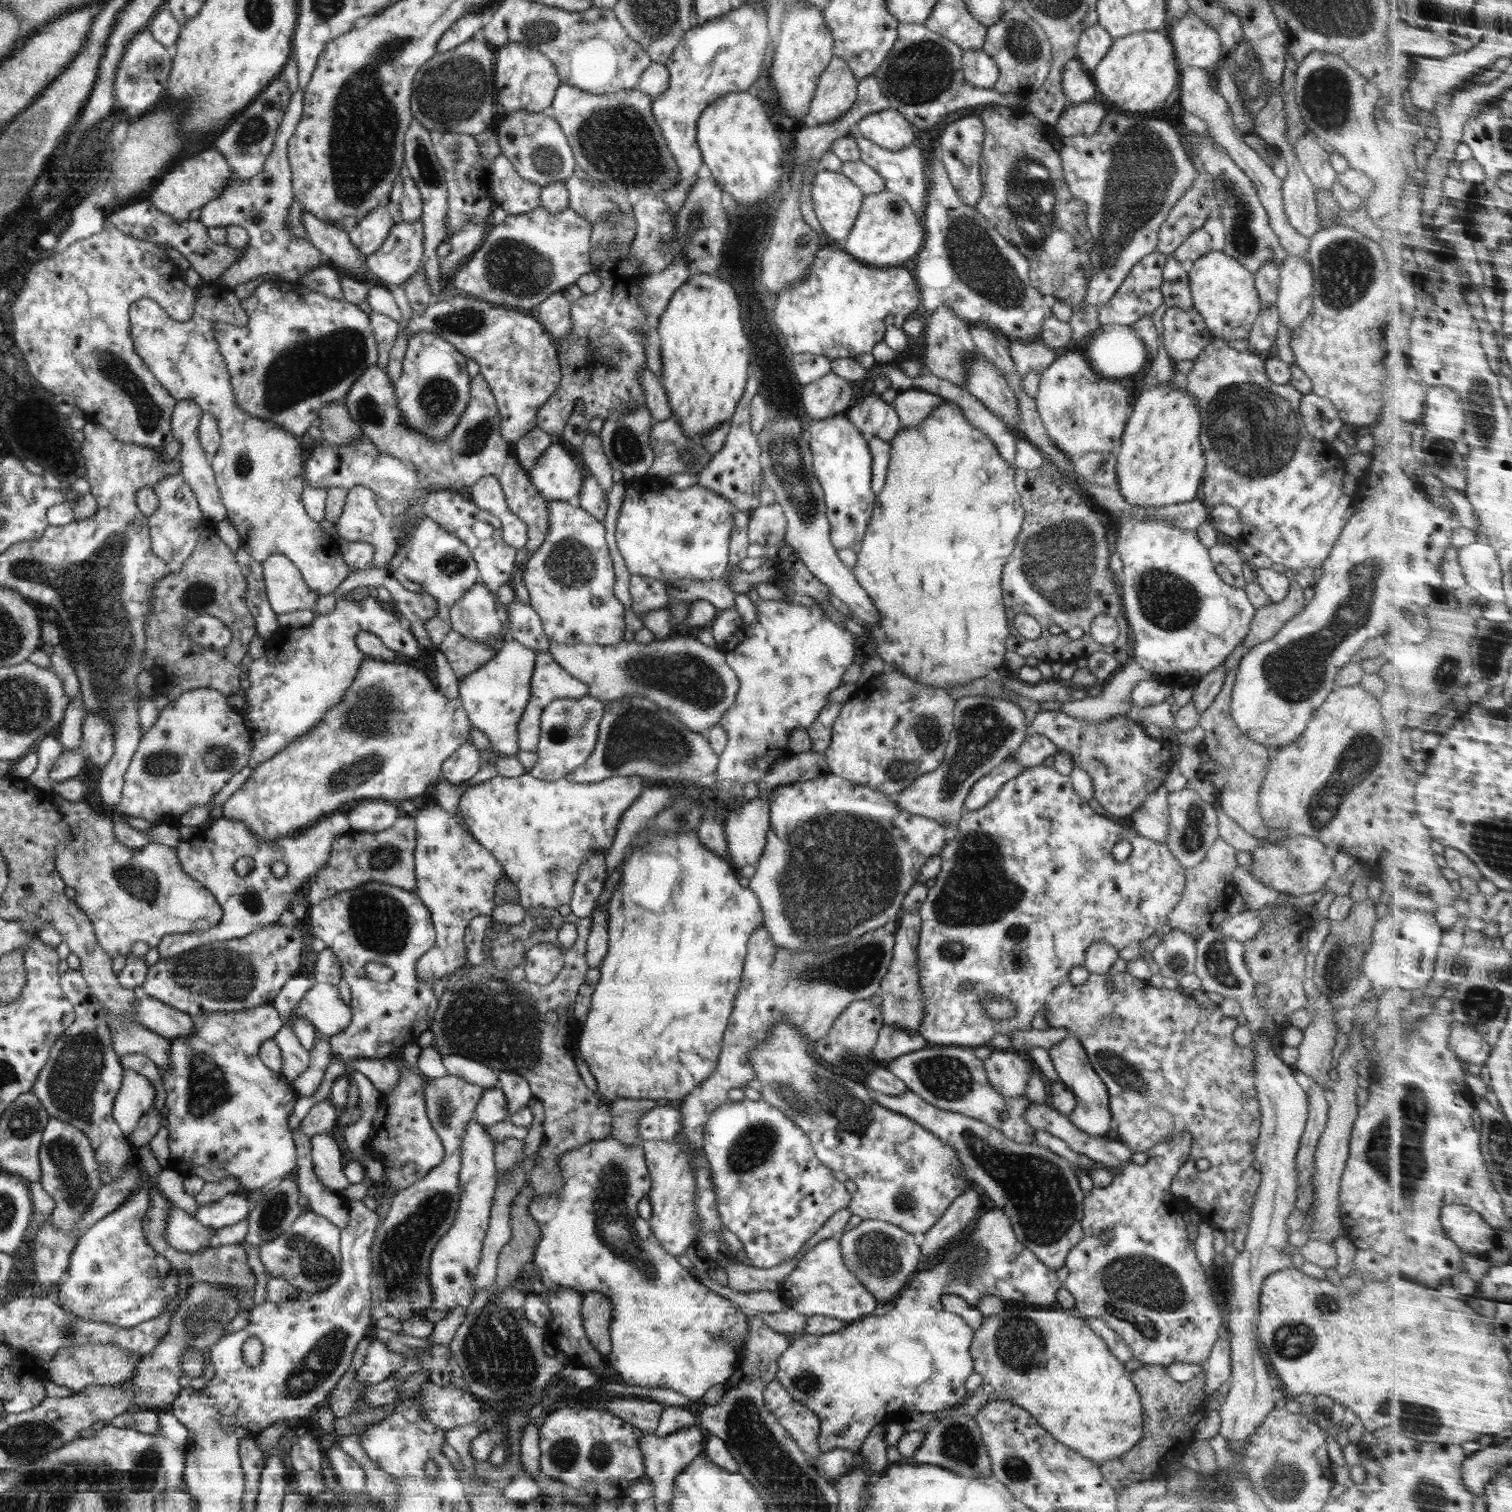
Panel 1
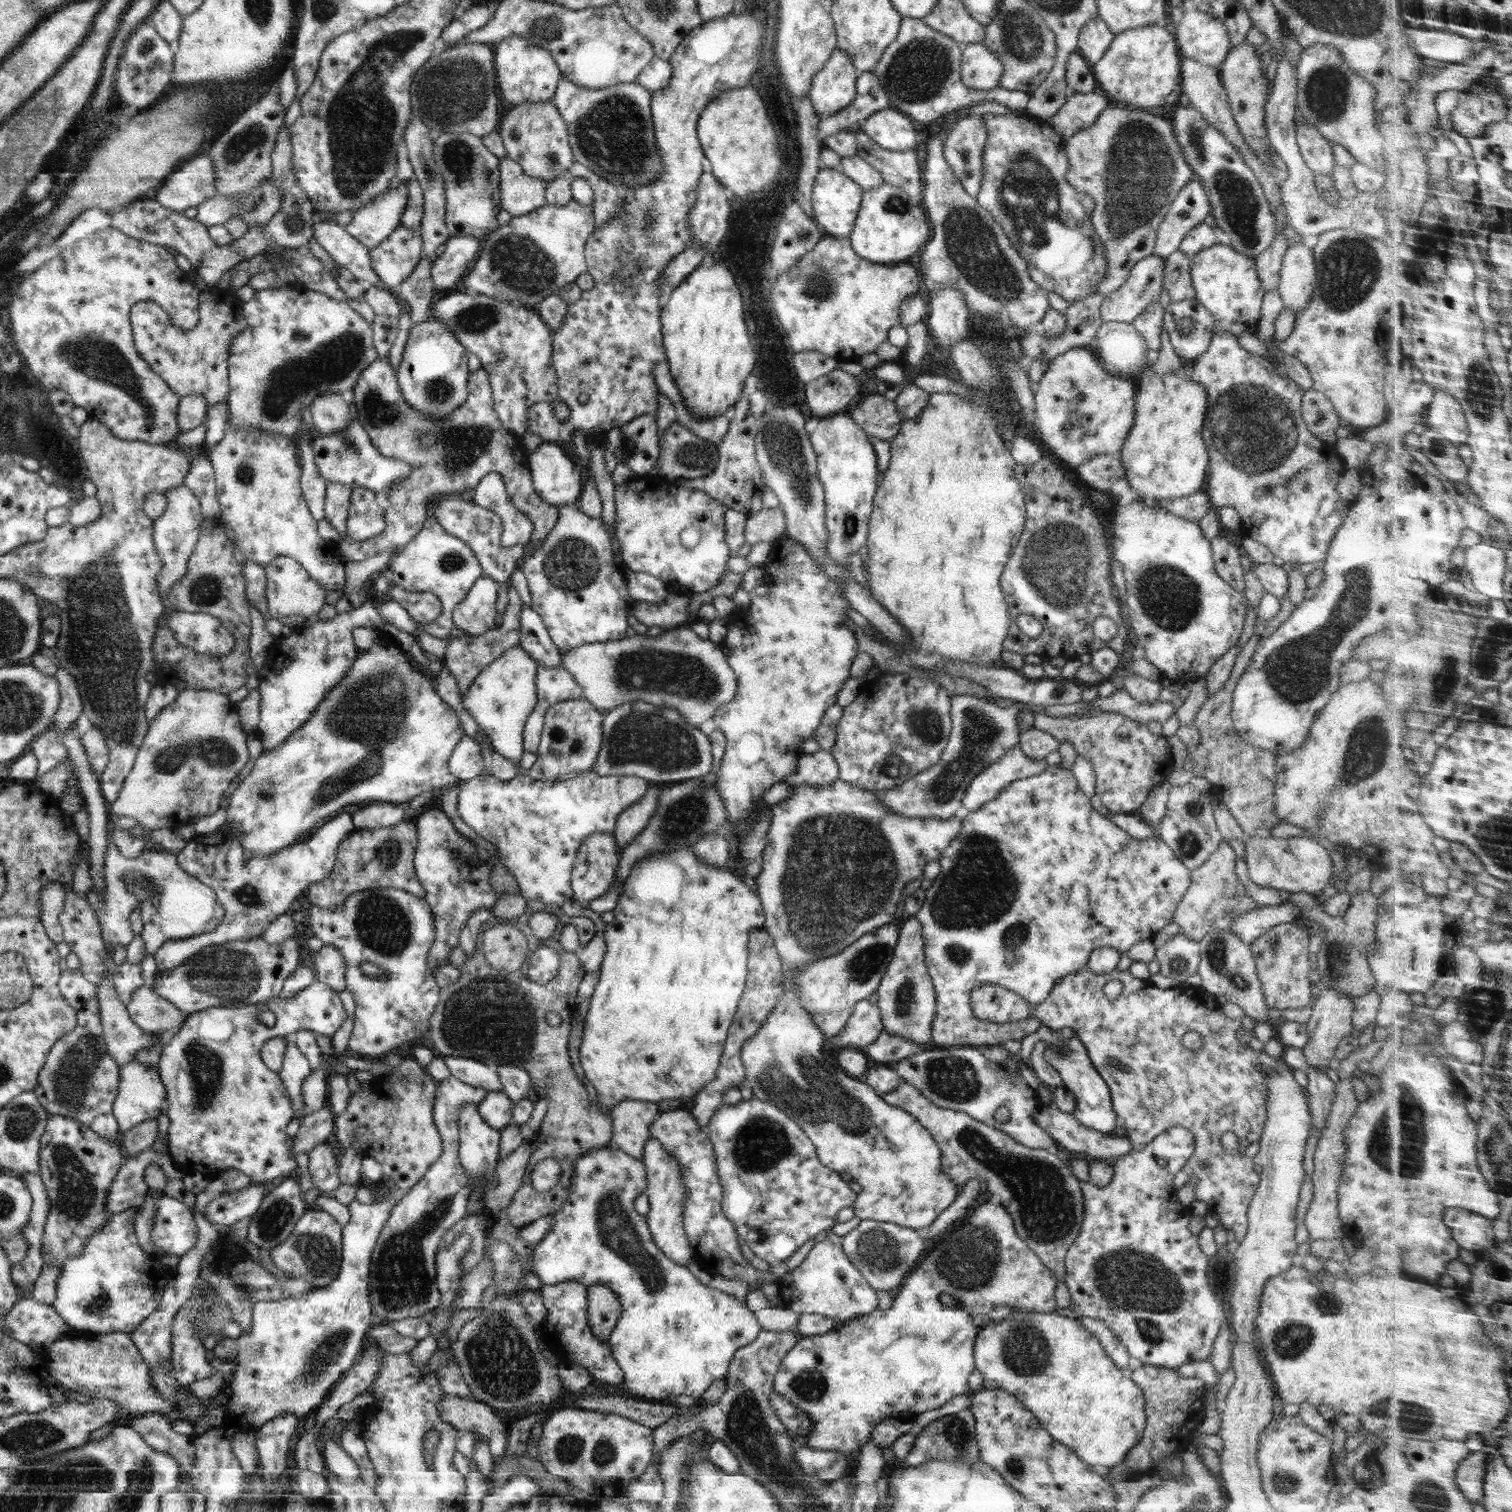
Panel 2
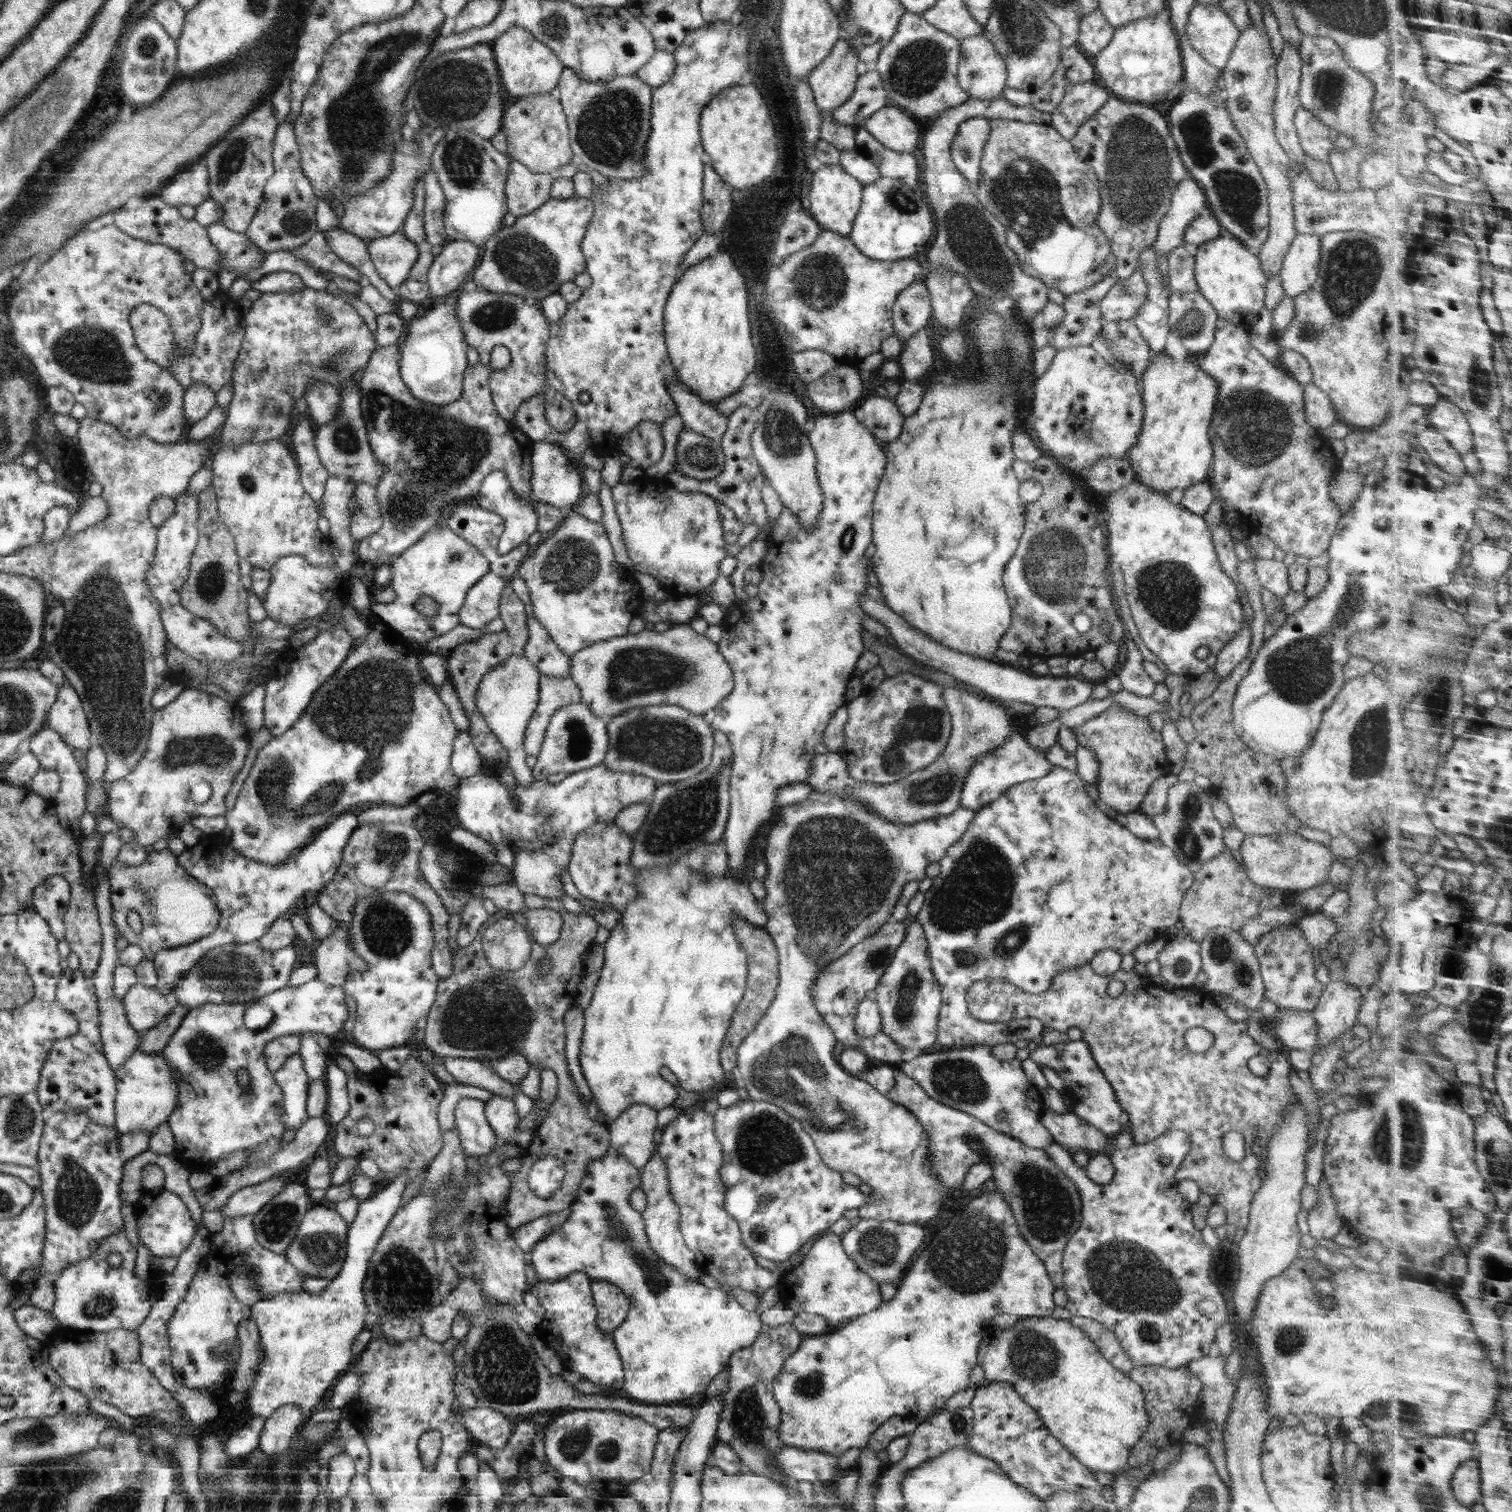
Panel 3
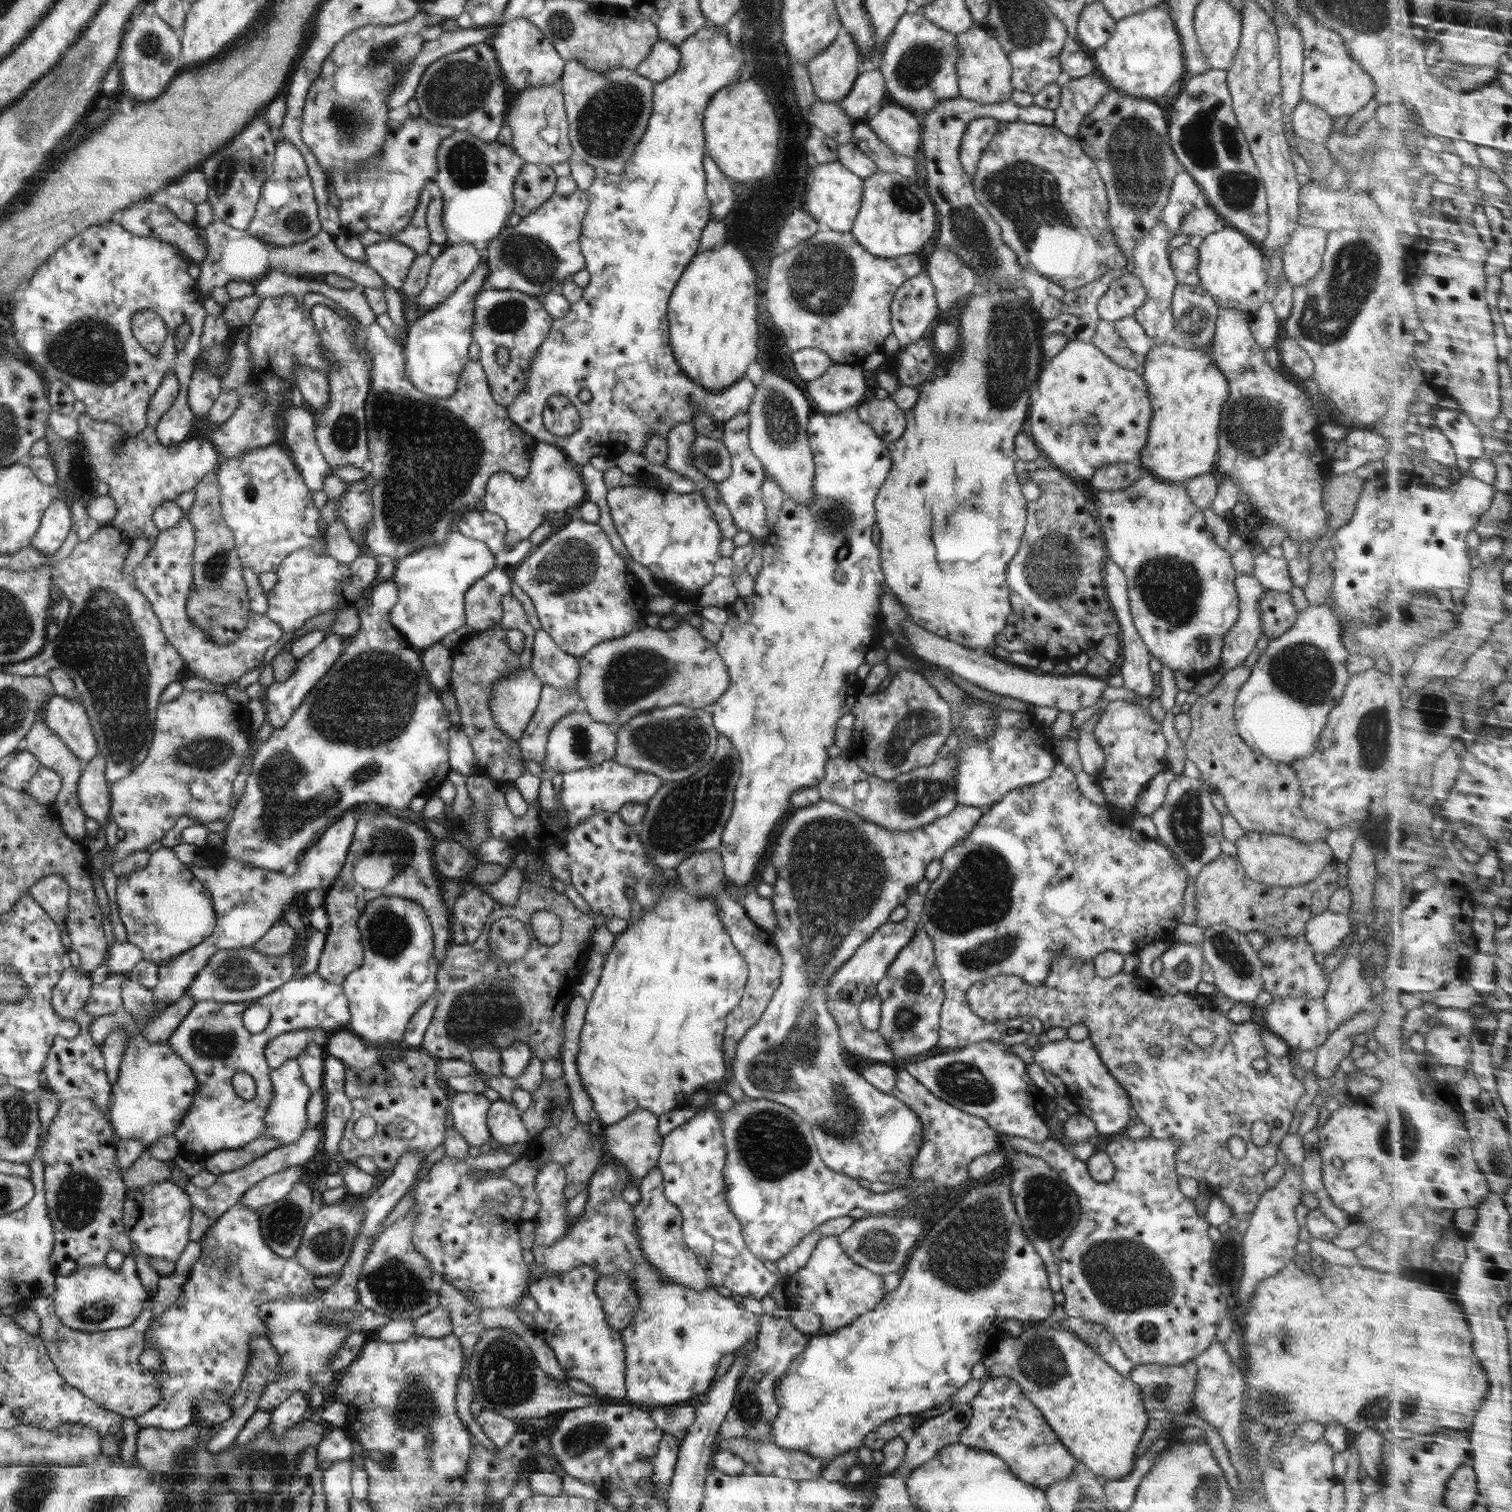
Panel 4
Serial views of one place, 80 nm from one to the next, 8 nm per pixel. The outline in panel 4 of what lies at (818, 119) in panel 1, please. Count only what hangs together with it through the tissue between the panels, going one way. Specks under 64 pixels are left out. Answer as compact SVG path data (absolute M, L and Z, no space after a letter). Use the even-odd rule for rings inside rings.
M847 32L810 60L806 67L819 100L841 101L850 92L859 75L858 54L857 44Z

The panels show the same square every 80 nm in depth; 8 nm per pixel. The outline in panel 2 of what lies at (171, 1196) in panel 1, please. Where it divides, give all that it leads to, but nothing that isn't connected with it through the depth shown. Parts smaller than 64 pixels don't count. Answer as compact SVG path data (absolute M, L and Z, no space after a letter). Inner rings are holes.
M196 1207L191 1208L191 1212L197 1226L195 1247L180 1257L176 1268L171 1272L173 1277L166 1283L164 1292L160 1296L161 1300L156 1310L129 1333L132 1342L144 1357L144 1362L150 1367L170 1362L172 1356L171 1332L174 1319L179 1310L190 1301L192 1292L196 1289L202 1261L208 1262L212 1258L214 1248L220 1244L219 1232L210 1222L206 1221L205 1216Z

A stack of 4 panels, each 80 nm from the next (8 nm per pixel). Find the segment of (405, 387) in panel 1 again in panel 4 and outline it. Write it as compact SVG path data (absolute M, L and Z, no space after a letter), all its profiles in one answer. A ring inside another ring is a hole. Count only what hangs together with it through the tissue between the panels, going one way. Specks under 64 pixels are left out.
M482 255L478 267L448 298L445 298L436 308L420 314L419 319L408 323L405 327L406 333L402 342L403 355L405 356L405 373L410 382L415 384L415 387L424 394L437 396L438 398L448 398L454 394L460 373L469 361L468 350L473 342L471 329L473 325L473 300L480 291L484 290L488 274L490 274L488 258Z

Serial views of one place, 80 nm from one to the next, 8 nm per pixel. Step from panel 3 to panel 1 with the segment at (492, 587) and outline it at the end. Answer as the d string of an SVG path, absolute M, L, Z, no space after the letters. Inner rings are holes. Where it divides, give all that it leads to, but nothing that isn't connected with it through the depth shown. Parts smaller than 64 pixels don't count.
M479 581L450 607L451 628L468 640L487 642L492 648L495 648L497 644L501 644L504 623L503 617L496 608L498 608L496 595L492 594L487 586Z

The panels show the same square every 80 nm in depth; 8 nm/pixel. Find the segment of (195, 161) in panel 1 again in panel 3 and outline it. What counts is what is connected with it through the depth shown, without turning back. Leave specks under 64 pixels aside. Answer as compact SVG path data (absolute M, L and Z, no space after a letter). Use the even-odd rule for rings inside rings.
M204 162L190 164L178 171L161 190L160 198L172 207L199 206L210 199L209 174Z

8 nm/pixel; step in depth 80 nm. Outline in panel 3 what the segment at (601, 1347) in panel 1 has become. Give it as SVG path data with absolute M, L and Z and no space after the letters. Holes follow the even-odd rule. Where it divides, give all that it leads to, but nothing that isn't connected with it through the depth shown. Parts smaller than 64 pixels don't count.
M603 1280L591 1282L592 1299L597 1310L597 1327L612 1333L627 1317L630 1299L615 1284Z

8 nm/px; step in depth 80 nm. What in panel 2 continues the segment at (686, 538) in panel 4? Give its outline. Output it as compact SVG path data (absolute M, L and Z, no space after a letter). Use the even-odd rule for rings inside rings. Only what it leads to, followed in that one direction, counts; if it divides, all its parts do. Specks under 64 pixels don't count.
M648 473L640 475L634 482L628 481L615 489L616 524L615 538L621 548L622 565L634 572L643 572L659 578L670 594L686 594L689 592L706 592L721 582L728 572L727 564L729 546L725 539L726 506L716 502L705 492L684 487L666 486L666 488L650 488L652 476ZM686 528L698 528L700 541L695 547L687 548L680 542L680 533Z

